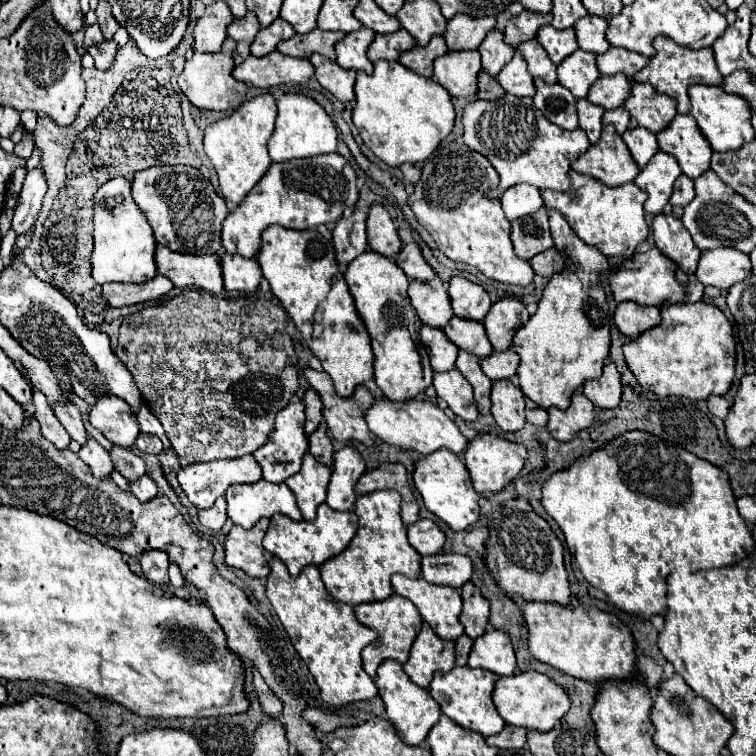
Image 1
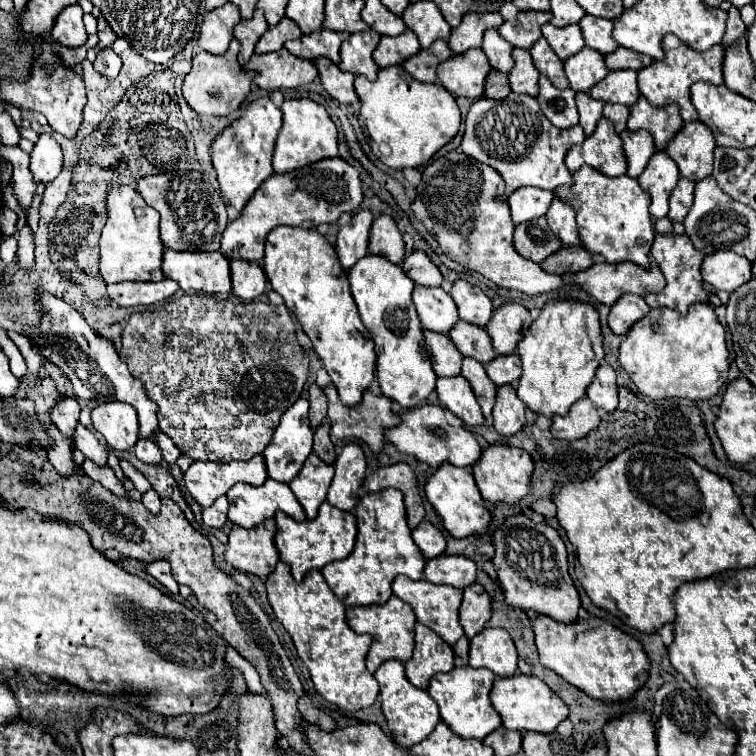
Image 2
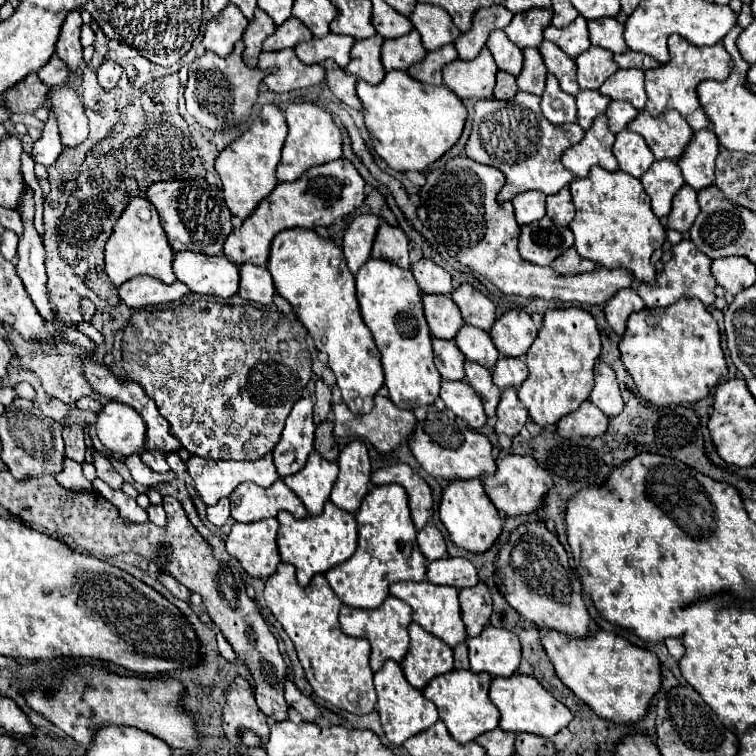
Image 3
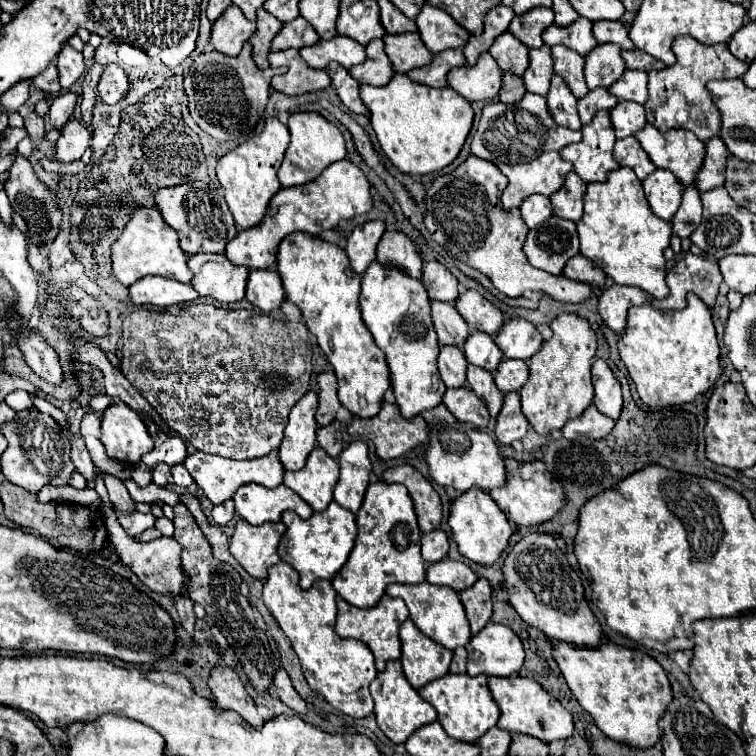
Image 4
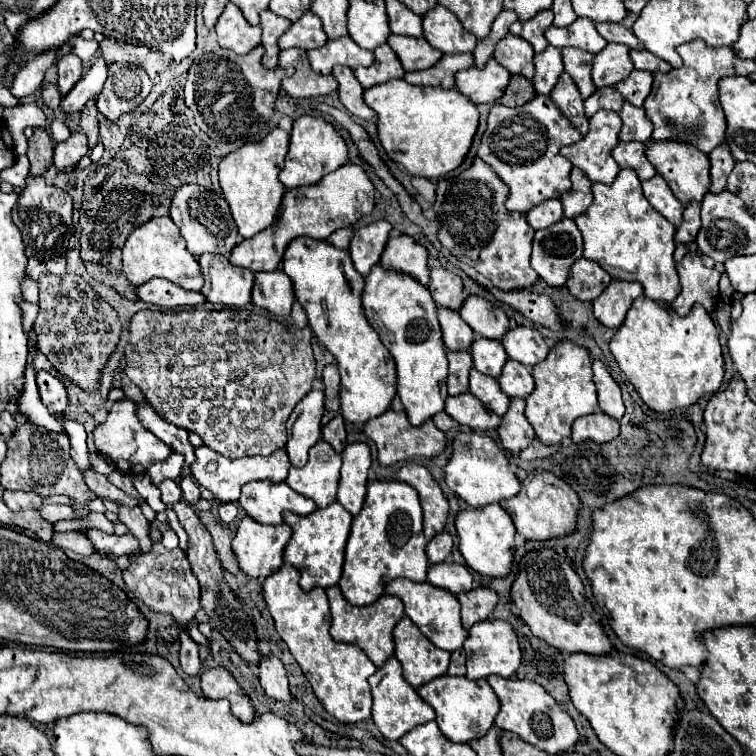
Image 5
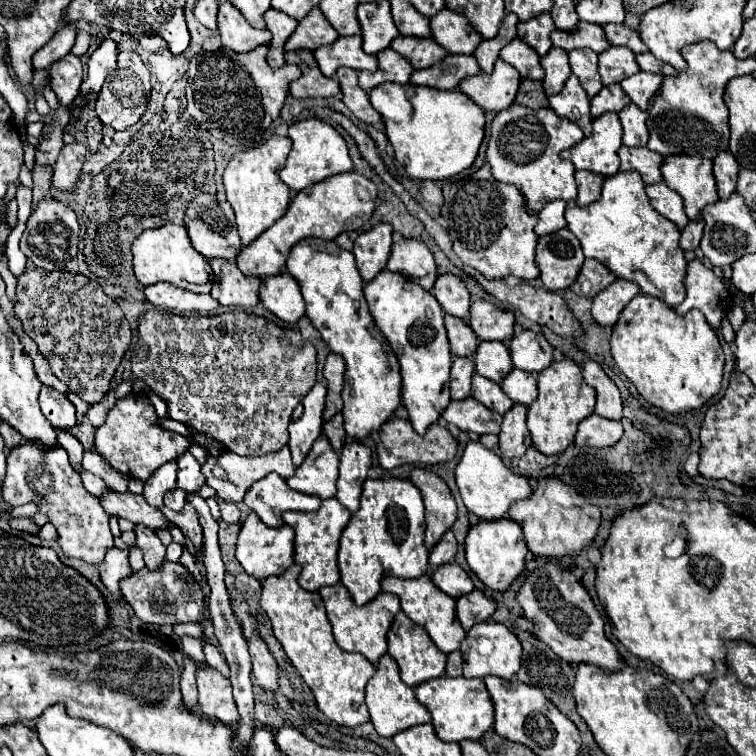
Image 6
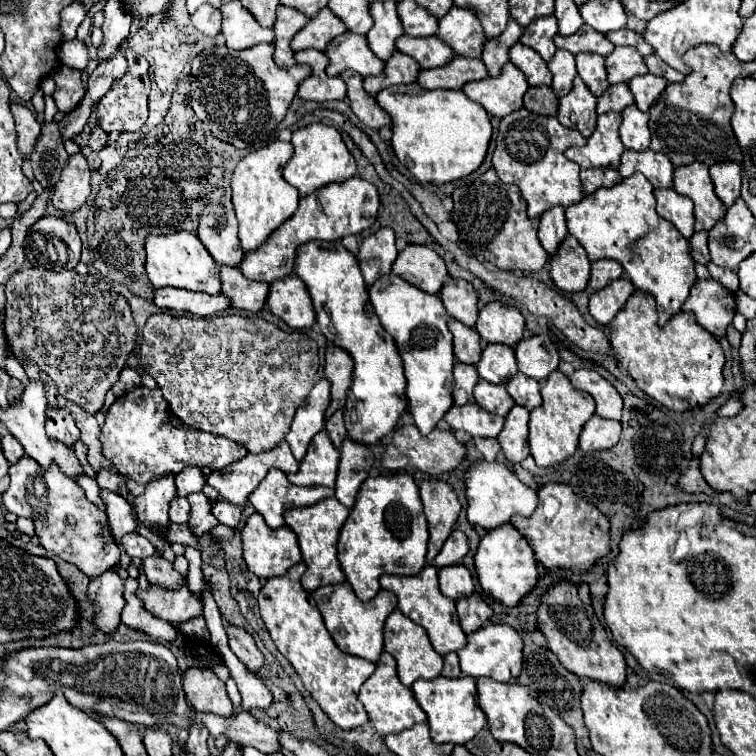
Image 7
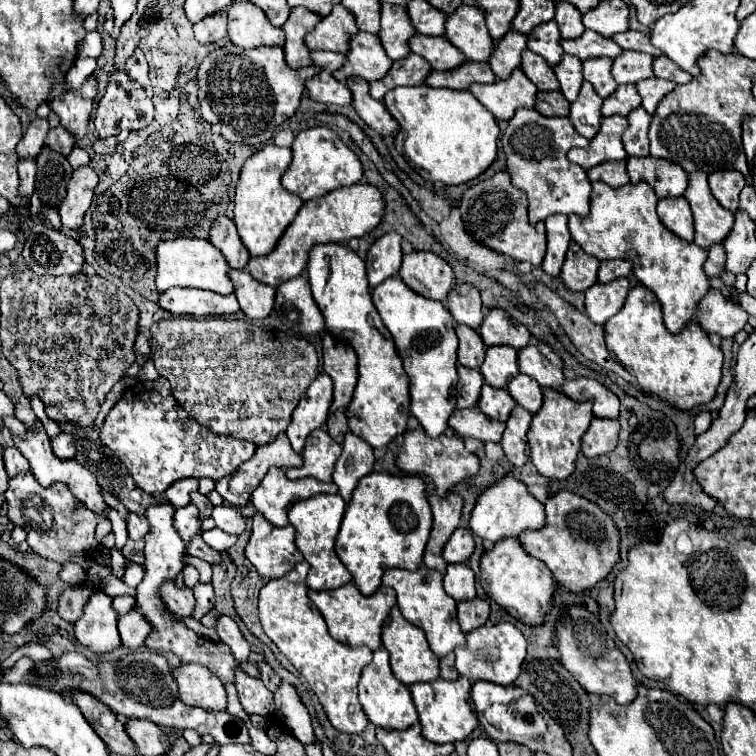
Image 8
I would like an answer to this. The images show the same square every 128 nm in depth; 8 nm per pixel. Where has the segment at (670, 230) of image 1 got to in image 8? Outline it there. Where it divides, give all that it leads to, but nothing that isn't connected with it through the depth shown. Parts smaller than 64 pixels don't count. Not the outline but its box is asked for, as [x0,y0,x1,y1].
[696,288,748,338]

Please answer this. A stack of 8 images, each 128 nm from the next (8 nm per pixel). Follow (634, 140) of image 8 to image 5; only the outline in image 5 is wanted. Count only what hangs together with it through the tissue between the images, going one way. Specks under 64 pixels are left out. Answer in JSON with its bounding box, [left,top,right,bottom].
[618,102,652,142]

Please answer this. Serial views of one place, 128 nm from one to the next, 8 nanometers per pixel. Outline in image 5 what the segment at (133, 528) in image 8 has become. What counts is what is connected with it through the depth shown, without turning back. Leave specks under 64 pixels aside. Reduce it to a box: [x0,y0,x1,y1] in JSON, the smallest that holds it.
[56,416,90,470]

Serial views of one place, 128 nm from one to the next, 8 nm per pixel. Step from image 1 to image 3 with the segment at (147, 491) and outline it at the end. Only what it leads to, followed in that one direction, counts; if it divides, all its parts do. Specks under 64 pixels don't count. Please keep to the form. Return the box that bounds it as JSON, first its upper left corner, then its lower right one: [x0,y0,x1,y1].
[148,504,166,526]

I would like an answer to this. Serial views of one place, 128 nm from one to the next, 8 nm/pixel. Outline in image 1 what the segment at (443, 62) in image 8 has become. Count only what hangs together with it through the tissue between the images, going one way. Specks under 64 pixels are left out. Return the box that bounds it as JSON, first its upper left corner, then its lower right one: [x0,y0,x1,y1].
[368,30,416,60]

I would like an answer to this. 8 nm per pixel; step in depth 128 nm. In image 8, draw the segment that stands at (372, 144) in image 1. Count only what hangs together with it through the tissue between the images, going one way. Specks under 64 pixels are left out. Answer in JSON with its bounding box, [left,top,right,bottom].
[384,86,498,184]

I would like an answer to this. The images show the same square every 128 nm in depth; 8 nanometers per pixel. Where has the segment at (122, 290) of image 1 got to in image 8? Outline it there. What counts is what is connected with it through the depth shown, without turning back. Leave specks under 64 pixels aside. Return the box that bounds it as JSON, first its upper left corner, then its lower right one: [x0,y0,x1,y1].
[158,288,240,316]

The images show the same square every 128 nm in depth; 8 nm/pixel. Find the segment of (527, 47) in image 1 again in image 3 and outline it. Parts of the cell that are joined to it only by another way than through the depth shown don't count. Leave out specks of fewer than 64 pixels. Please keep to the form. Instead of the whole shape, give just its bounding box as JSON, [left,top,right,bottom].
[538,40,580,96]

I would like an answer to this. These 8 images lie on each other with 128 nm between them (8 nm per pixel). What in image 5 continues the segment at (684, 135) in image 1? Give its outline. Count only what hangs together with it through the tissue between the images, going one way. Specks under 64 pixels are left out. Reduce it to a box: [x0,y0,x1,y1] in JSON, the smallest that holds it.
[710,144,734,194]

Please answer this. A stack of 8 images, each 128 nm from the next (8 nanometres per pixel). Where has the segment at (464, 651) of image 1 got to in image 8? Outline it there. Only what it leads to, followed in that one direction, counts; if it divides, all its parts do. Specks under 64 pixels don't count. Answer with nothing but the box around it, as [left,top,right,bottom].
[440,652,460,680]

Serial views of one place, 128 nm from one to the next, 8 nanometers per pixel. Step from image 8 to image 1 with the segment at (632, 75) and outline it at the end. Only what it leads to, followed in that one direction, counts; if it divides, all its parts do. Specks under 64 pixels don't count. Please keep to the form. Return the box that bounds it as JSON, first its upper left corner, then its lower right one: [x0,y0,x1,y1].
[558,50,598,98]

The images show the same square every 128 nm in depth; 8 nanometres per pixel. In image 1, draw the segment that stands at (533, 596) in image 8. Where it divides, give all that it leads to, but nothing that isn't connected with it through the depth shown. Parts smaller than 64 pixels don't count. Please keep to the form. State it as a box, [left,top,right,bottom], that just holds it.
[414,452,478,530]

